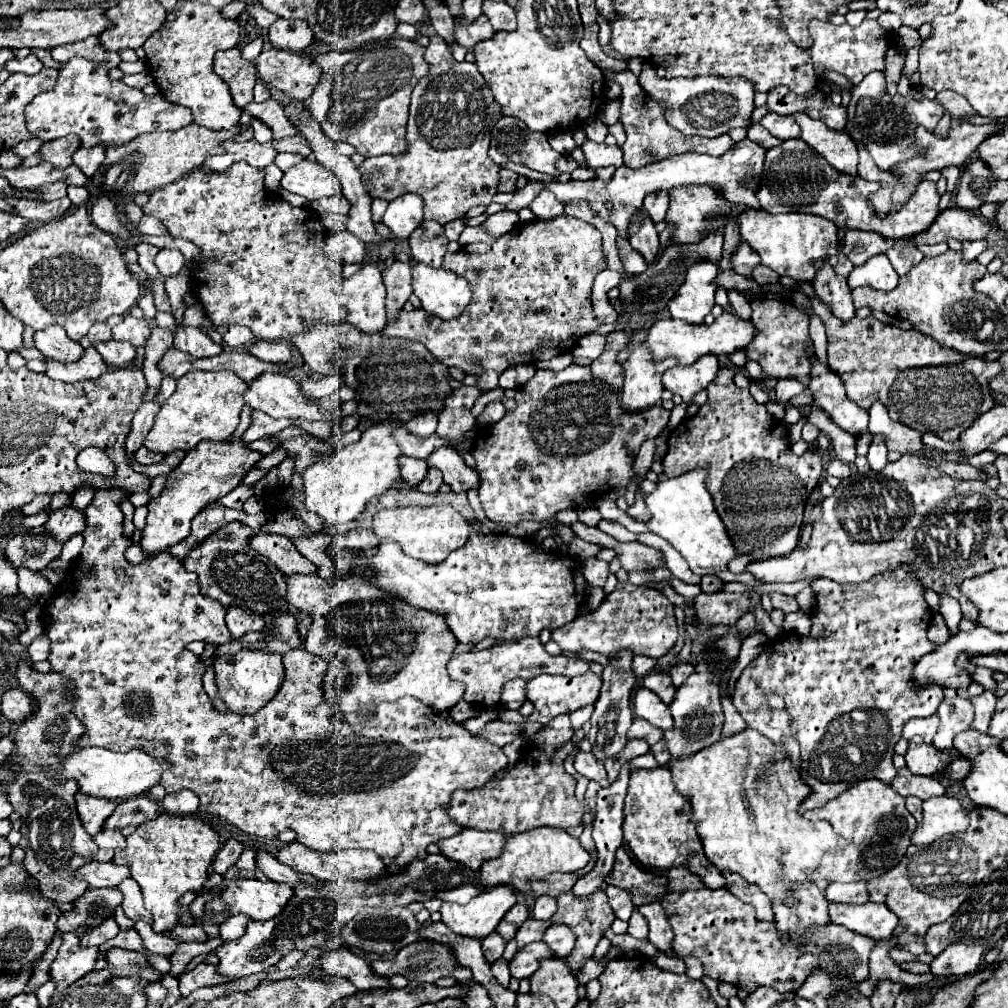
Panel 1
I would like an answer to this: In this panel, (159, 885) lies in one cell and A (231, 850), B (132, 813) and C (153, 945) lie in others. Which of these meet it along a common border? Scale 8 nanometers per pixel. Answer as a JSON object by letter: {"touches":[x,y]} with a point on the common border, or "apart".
{"A":{"touches":[214,858]},"B":{"touches":[149,820]},"C":{"touches":[156,931]}}

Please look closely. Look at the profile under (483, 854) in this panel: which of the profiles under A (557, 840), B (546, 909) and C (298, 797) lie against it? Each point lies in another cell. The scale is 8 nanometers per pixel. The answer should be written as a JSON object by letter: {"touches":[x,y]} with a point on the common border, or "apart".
{"A":{"touches":[495,857]},"B":"apart","C":{"touches":[451,836]}}

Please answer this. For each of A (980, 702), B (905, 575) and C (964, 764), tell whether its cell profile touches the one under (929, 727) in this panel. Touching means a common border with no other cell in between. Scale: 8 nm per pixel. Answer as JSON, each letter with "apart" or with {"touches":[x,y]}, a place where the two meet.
{"A":"apart","B":{"touches":[913,718]},"C":"apart"}

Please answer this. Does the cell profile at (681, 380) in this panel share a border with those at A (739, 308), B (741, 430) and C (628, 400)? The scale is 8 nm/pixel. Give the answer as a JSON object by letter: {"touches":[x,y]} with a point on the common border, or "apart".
{"A":"apart","B":{"touches":[713,380]},"C":{"touches":[663,374]}}

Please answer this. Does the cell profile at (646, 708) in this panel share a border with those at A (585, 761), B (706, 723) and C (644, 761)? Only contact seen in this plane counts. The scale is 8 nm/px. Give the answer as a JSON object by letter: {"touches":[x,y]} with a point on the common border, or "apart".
{"A":"apart","B":{"touches":[671,717]},"C":"apart"}

